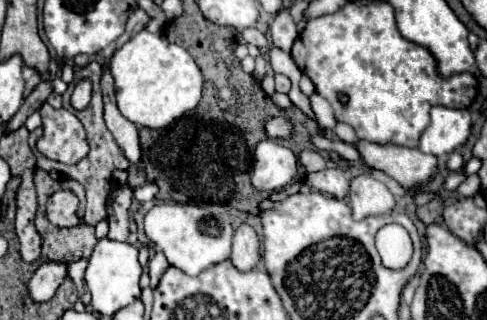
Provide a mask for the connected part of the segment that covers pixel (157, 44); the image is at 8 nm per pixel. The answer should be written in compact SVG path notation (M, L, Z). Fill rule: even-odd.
M146 29L114 51L110 59L110 73L114 77L120 113L140 127L162 129L192 111L202 97L202 73L188 51L170 43L164 35L150 33Z

